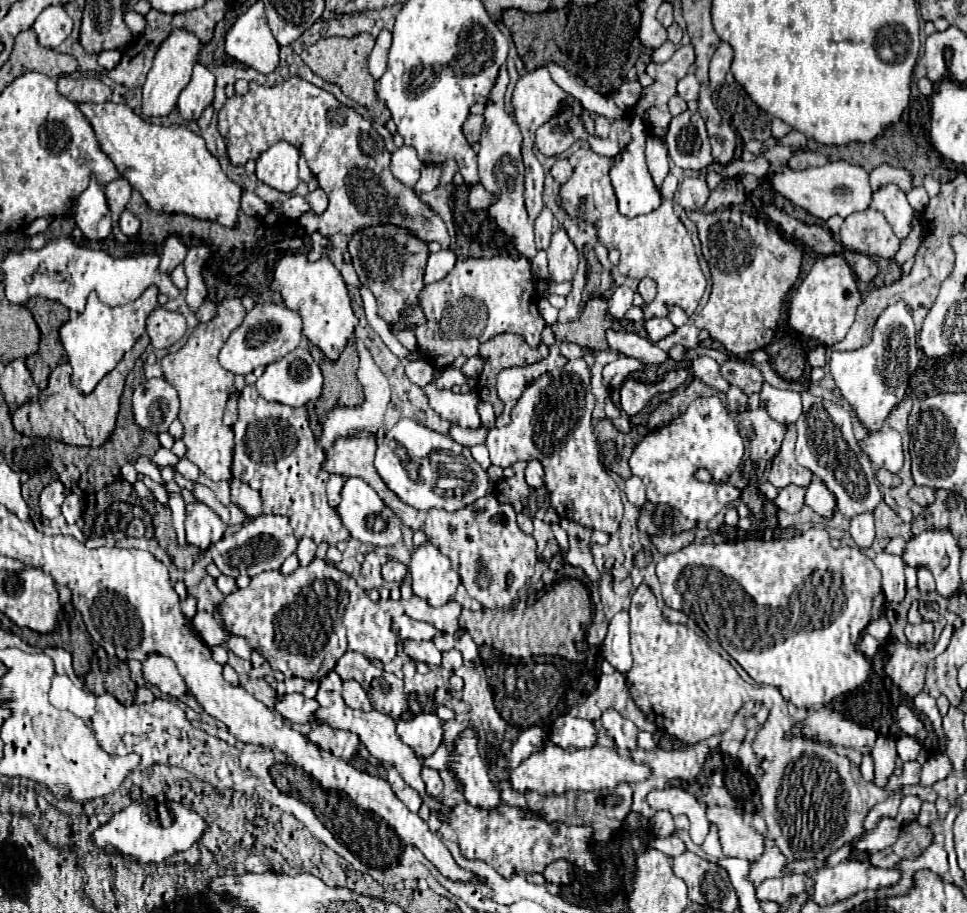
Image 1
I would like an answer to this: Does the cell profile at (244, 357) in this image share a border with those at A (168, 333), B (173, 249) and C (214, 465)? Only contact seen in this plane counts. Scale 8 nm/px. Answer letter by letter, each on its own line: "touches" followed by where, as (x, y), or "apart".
A: apart
B: apart
C: touches (224, 345)

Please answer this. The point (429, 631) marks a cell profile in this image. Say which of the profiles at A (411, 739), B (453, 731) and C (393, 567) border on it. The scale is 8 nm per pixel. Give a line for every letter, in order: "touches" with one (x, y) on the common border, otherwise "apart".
A: apart
B: apart
C: apart

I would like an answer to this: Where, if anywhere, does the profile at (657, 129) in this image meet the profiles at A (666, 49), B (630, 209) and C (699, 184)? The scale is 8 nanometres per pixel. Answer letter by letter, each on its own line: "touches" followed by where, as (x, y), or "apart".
A: touches (665, 60)
B: touches (643, 120)
C: apart

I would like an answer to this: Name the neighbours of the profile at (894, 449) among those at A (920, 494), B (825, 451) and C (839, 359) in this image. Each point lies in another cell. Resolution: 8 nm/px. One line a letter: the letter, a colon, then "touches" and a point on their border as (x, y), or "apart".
A: apart
B: touches (868, 458)
C: touches (877, 431)

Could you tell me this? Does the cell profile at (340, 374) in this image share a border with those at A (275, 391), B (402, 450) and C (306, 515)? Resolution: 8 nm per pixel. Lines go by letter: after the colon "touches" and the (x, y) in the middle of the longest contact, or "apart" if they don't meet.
A: touches (320, 372)
B: apart
C: touches (309, 423)

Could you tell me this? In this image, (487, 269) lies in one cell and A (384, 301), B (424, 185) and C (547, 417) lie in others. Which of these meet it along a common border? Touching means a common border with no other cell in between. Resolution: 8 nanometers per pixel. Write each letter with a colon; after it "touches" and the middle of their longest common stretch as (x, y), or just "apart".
A: touches (421, 308)
B: apart
C: apart

